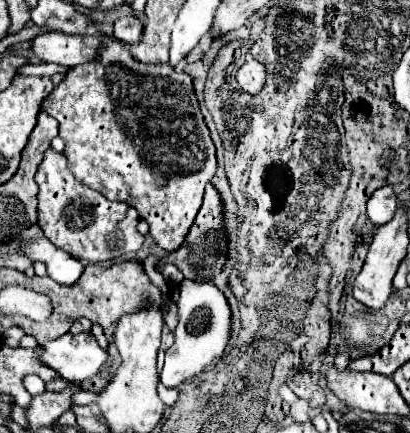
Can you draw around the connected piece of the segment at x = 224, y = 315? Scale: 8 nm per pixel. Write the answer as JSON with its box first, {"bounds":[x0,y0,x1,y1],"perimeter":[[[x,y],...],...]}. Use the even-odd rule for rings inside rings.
{"bounds":[161,280,231,388],"perimeter":[[[183,280],[179,286],[179,326],[175,330],[175,342],[165,352],[165,366],[161,370],[161,384],[165,388],[175,388],[185,380],[201,374],[209,364],[219,360],[229,342],[231,310],[225,296],[209,282]]]}

